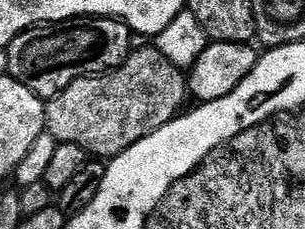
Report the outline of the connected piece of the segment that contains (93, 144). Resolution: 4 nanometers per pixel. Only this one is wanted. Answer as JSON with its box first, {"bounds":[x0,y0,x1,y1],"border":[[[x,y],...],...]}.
{"bounds":[45,48,189,160],"border":[[[135,48],[116,70],[73,80],[69,88],[62,90],[56,98],[50,99],[45,106],[45,130],[54,136],[56,143],[77,144],[87,151],[88,155],[95,157],[96,154],[103,158],[102,160],[110,160],[137,144],[137,140],[164,126],[166,122],[172,122],[184,109],[183,101],[188,101],[188,98],[189,82],[184,71],[165,60],[165,56],[161,56],[157,49]]]}

